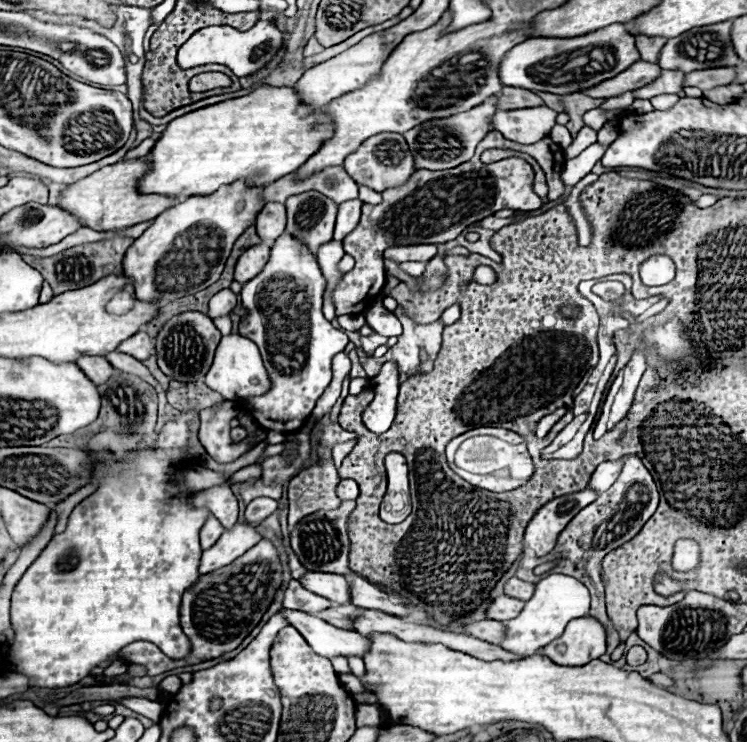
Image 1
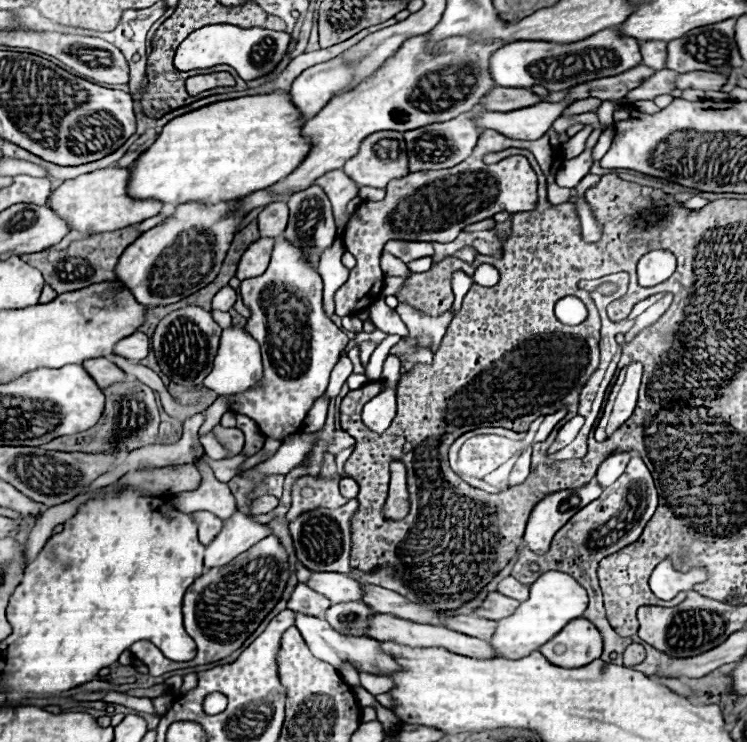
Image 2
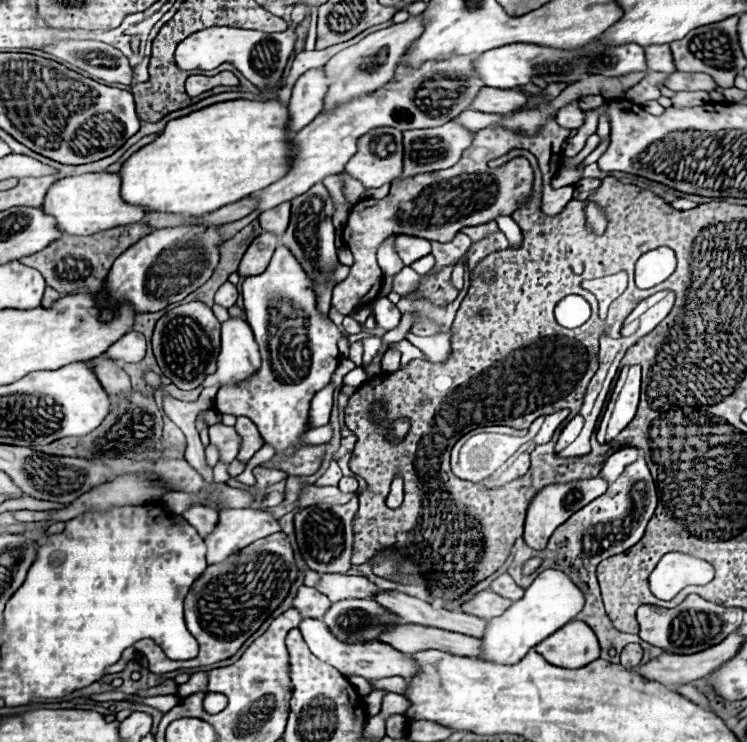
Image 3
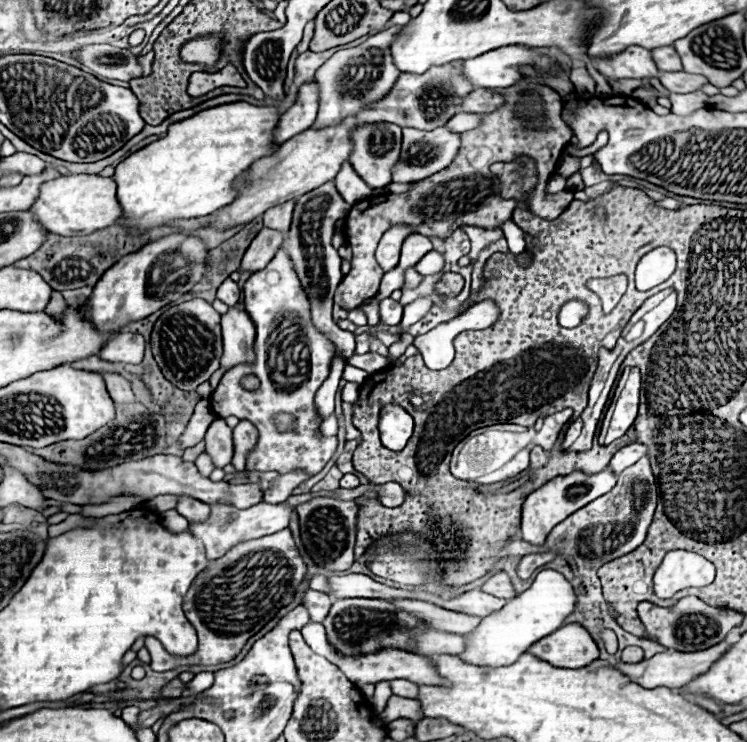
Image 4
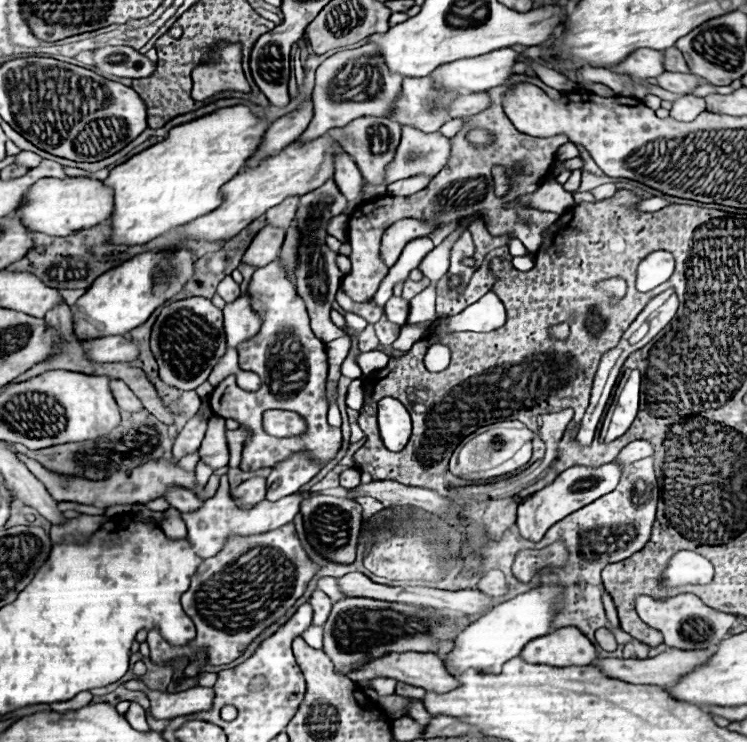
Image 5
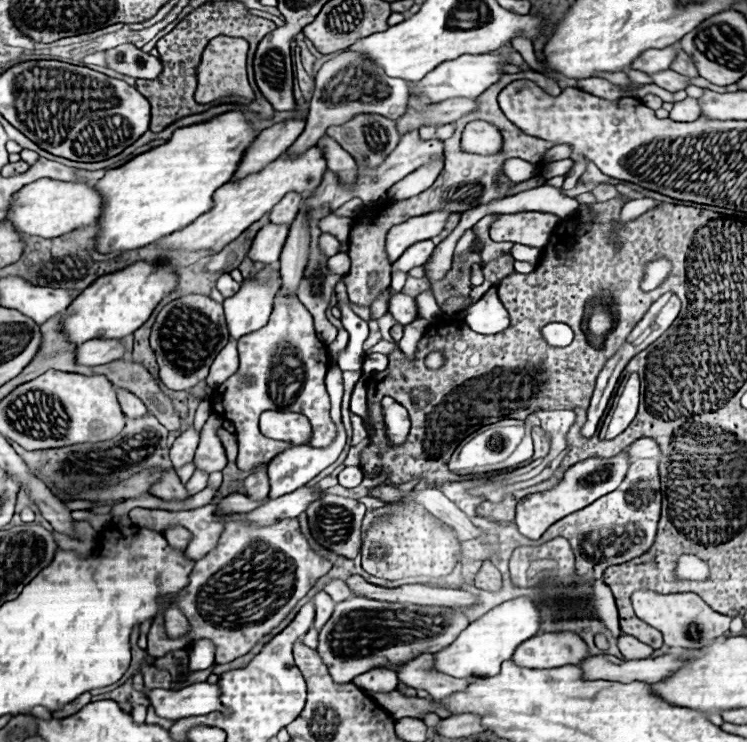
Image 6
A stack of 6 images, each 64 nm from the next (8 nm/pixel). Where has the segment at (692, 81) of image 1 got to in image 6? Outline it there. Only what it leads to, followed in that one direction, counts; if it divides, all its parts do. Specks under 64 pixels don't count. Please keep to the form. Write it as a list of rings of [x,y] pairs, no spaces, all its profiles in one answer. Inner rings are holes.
[[[656,72],[656,76],[650,76],[652,78],[652,84],[664,88],[664,90],[670,90],[670,92],[678,92],[678,90],[684,90],[688,86],[688,78],[686,76],[680,76],[678,72]]]

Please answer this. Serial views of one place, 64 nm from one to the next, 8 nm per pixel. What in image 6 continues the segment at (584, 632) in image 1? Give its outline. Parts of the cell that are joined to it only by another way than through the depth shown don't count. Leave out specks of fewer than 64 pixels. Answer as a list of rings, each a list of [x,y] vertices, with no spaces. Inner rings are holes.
[[[552,632],[532,636],[516,648],[512,662],[522,668],[552,668],[566,664],[580,664],[588,658],[588,648],[574,632]]]

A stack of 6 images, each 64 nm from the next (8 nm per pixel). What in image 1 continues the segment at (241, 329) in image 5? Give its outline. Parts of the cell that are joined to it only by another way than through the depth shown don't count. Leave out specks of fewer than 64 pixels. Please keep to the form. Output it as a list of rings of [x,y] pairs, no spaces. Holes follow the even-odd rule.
[[[240,334],[222,336],[216,356],[214,356],[214,364],[212,364],[210,372],[206,374],[204,382],[208,388],[216,390],[218,394],[222,394],[226,400],[232,400],[232,402],[240,402],[250,396],[260,396],[270,390],[270,380],[268,380],[264,364],[262,364],[258,346]]]

